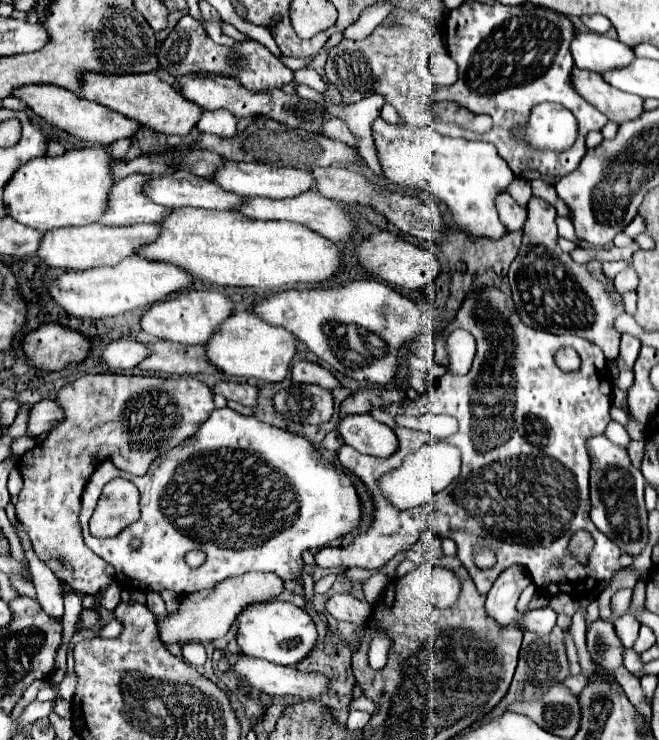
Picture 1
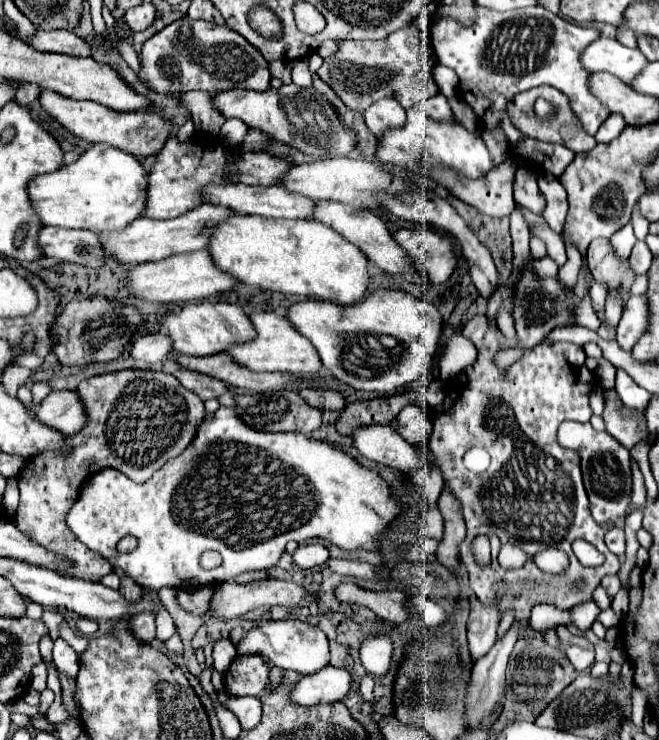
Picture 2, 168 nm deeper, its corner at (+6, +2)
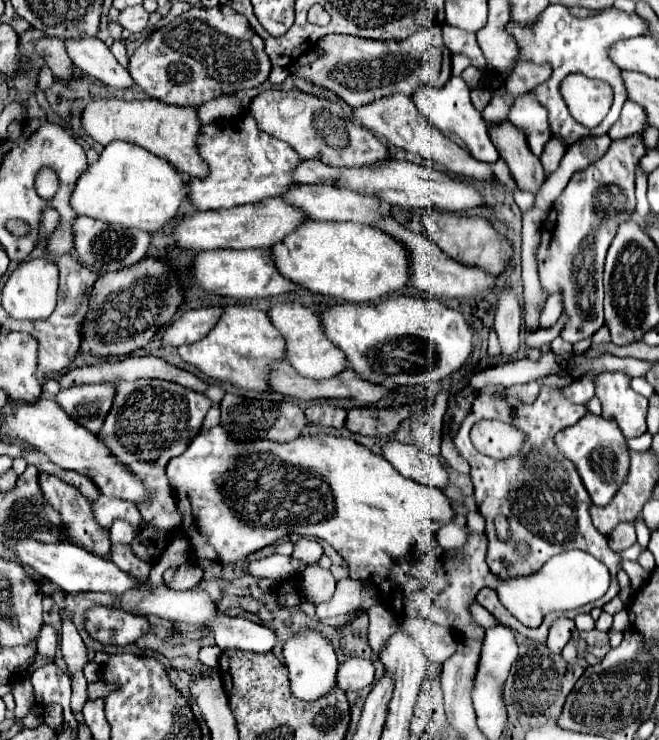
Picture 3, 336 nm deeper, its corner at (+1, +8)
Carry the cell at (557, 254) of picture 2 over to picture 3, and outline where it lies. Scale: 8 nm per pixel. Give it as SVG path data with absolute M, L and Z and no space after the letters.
M516 190L514 200L516 200L516 204L520 206L520 210L522 210L522 212L526 212L526 210L530 210L530 208L534 206L534 194L530 194L530 192Z

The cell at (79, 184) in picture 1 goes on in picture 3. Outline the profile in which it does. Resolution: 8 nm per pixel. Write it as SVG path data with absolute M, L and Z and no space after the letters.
M116 140L108 144L98 162L90 164L88 172L82 174L70 202L80 216L122 224L126 228L140 228L152 234L160 232L178 216L186 194L186 180L168 160L138 144Z

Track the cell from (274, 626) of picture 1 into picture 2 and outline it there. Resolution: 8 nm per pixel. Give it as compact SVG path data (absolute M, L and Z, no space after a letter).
M287 618L287 620L259 620L237 644L237 654L259 654L279 666L281 670L295 670L301 674L313 674L321 666L329 664L329 644L327 636L307 622Z

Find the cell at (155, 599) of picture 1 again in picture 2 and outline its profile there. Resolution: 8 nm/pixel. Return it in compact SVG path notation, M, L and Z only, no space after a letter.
M141 612L131 620L131 628L137 638L151 642L155 638L155 612Z

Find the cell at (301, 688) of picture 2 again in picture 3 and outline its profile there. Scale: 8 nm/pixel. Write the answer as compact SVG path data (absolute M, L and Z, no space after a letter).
M348 658L338 668L340 690L362 690L374 680L374 664L366 658Z

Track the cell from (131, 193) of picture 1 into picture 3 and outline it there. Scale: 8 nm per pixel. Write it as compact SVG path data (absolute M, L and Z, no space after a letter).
M252 114L228 122L206 124L200 132L198 148L200 156L210 166L208 178L192 178L188 184L188 202L194 204L198 210L218 210L254 204L262 202L264 198L282 196L290 188L298 186L292 172L302 162L302 158L290 144L262 132L256 126Z

